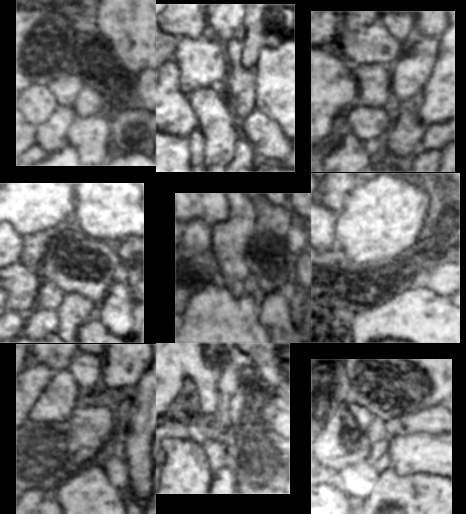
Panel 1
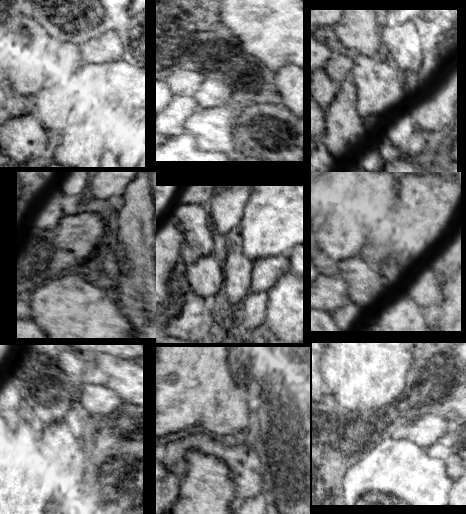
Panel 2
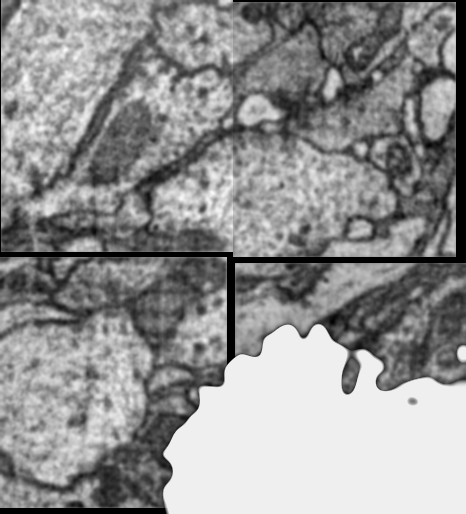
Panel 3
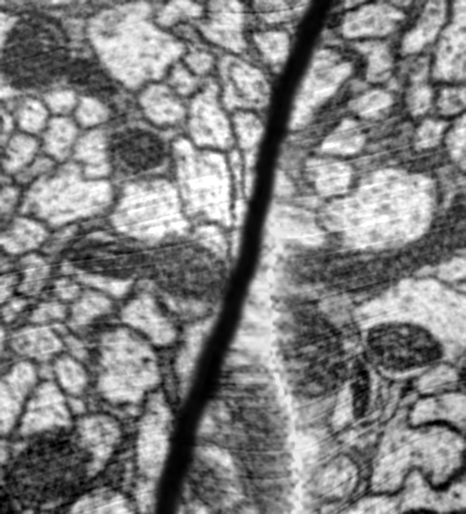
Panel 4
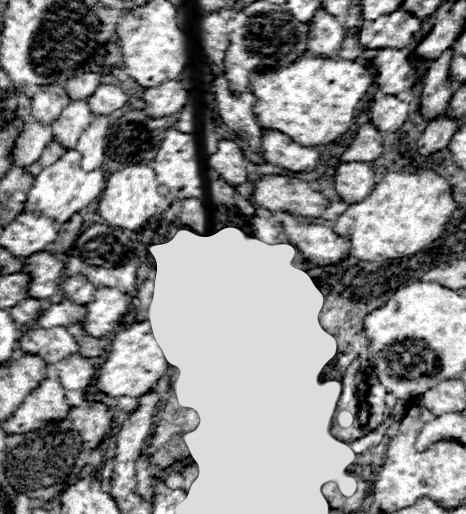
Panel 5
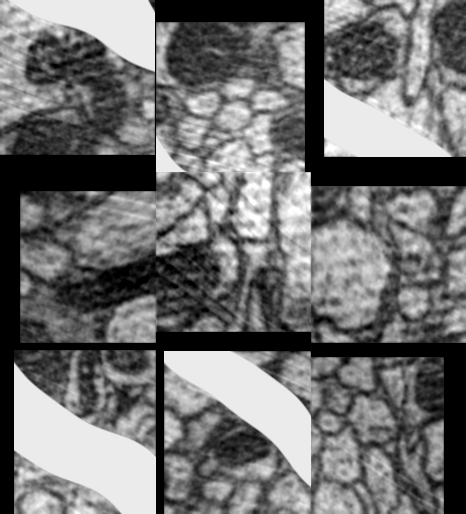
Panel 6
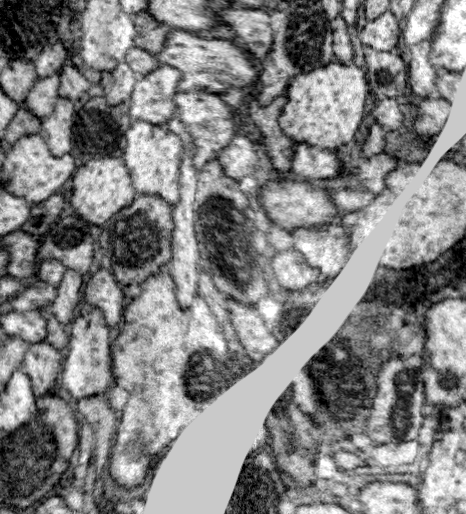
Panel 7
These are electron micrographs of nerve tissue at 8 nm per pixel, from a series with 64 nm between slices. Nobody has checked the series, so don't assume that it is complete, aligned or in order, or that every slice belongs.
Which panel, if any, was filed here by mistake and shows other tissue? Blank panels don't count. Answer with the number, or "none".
3

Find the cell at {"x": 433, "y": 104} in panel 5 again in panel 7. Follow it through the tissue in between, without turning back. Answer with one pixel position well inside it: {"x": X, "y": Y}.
{"x": 421, "y": 77}

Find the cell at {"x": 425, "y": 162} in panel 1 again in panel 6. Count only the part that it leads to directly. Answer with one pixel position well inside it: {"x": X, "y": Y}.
{"x": 457, "y": 321}

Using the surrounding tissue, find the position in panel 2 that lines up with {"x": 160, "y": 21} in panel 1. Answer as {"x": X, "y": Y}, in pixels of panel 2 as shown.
{"x": 334, "y": 29}

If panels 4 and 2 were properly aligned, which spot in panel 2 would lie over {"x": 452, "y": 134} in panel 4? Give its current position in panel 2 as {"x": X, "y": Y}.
{"x": 272, "y": 301}

